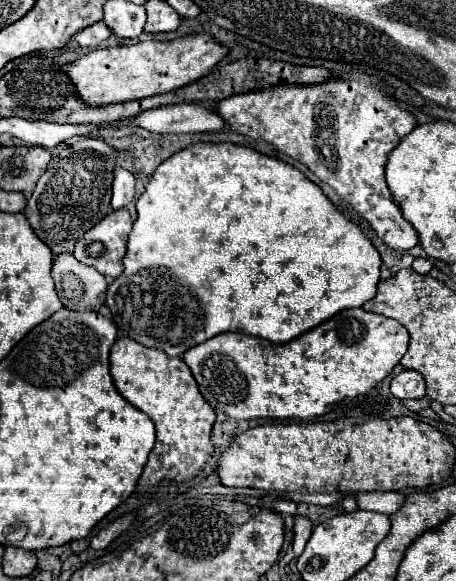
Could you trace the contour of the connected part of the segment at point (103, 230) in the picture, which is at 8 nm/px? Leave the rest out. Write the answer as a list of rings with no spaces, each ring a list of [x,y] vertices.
[[[114,210],[76,240],[72,254],[76,260],[94,266],[106,278],[118,278],[122,274],[122,258],[130,230],[132,218],[128,210]]]

